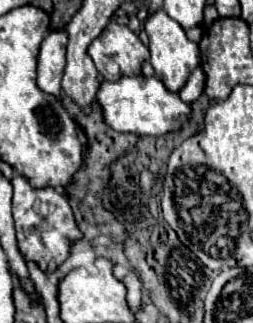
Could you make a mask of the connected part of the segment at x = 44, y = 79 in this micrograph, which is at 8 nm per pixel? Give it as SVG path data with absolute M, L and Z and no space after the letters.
M66 29L50 31L44 37L38 55L38 87L56 97L60 97L62 93L60 81L66 63L66 45L68 45Z

